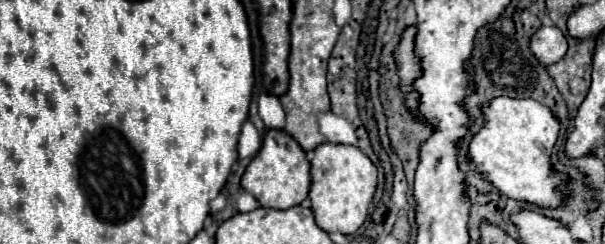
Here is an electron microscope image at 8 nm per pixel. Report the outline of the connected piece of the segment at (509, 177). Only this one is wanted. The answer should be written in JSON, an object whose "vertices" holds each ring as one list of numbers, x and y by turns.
{"vertices":[[494,98,490,106,484,112,486,126,472,138,470,142,470,158,478,164,478,170,486,174,486,178,506,196,522,202,530,202,542,208,562,208,566,204,566,198,570,196,570,188,566,186,570,178,564,172,558,172,550,164,550,156,554,150,554,144,560,134,560,120,554,116,554,112,540,102,534,100,516,100,516,98]]}

